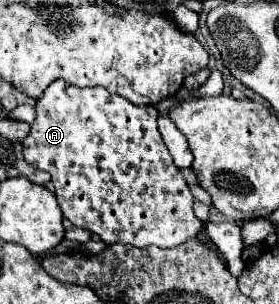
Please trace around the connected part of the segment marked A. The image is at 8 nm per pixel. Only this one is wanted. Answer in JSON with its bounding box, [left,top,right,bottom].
[23,79,203,247]

